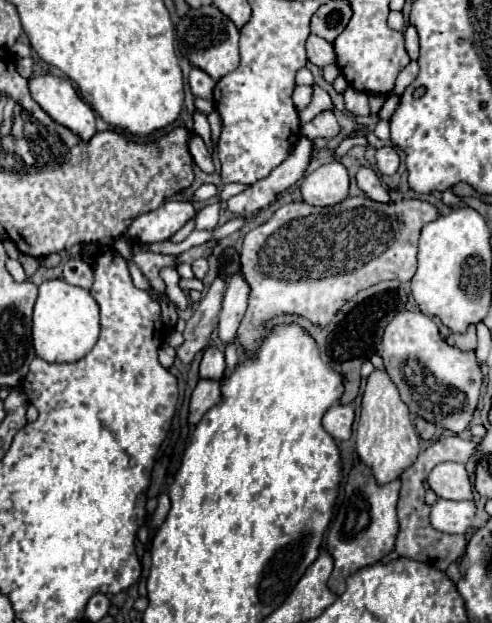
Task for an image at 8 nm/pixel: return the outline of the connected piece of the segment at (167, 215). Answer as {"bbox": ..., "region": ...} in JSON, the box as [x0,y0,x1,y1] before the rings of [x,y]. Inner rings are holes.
{"bbox":[128,204,196,242],"region":[[[166,204],[156,212],[136,218],[128,232],[134,242],[164,242],[196,214],[192,204]]]}

